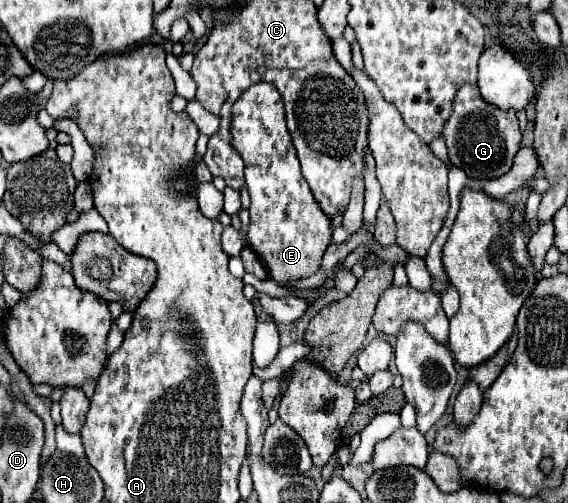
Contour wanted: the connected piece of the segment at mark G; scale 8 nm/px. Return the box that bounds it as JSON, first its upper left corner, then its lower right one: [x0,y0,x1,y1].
[442,83,522,179]

